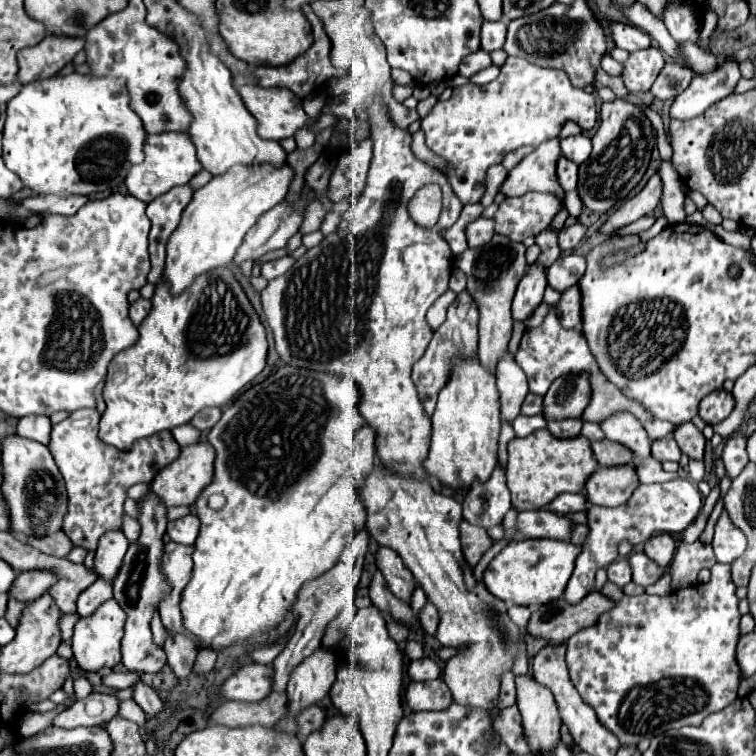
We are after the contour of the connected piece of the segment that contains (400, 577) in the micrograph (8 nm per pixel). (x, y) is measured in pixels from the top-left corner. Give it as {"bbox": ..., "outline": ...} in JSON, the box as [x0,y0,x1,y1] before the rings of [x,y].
{"bbox":[376,547,416,601],"outline":[[[378,547],[378,551],[376,551],[376,567],[382,571],[390,591],[396,597],[402,597],[404,601],[408,601],[416,581],[414,581],[412,573],[406,569],[406,565],[402,563],[400,555],[390,547]]]}

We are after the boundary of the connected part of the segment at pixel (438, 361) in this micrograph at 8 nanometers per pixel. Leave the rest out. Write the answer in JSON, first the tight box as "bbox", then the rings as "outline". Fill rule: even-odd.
{"bbox":[412,291,478,415],"outline":[[[466,291],[458,293],[456,301],[448,307],[446,321],[434,331],[434,337],[426,349],[426,353],[420,357],[420,361],[412,369],[412,381],[420,393],[420,399],[424,403],[424,409],[428,415],[432,415],[436,407],[438,391],[444,387],[444,381],[448,379],[448,373],[452,369],[452,357],[470,357],[478,349],[478,305],[474,297]]]}

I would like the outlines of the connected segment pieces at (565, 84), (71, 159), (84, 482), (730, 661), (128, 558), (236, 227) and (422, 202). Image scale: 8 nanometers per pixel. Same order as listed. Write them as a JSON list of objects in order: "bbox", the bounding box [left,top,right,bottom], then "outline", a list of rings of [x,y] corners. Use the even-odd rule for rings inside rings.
[{"bbox":[422,57,598,205],"outline":[[[508,57],[506,63],[500,67],[500,75],[492,83],[488,85],[466,83],[462,87],[456,87],[448,101],[438,99],[432,111],[422,119],[422,129],[426,133],[426,145],[450,163],[450,171],[446,175],[452,183],[452,189],[458,195],[458,199],[464,205],[468,205],[468,203],[480,201],[486,189],[486,183],[484,183],[486,169],[490,165],[500,163],[508,151],[514,151],[522,145],[538,147],[542,141],[556,137],[566,121],[574,121],[584,131],[590,131],[598,121],[594,95],[586,93],[584,89],[572,87],[566,73],[558,69],[538,67],[530,61],[522,61],[522,57]]]},{"bbox":[2,73,146,195],"outline":[[[80,73],[54,75],[26,83],[20,93],[8,101],[2,157],[6,167],[36,193],[90,195],[116,189],[124,183],[130,167],[142,163],[146,135],[142,119],[130,107],[130,93],[124,79]]]},{"bbox":[48,407,180,551],"outline":[[[96,407],[78,409],[66,421],[52,427],[48,449],[66,481],[68,515],[64,517],[64,533],[78,547],[94,551],[102,533],[122,527],[126,489],[134,483],[152,483],[156,473],[180,455],[180,445],[170,431],[160,431],[134,443],[132,449],[114,449],[98,437],[100,413]]]},{"bbox":[566,563,742,745],"outline":[[[716,563],[710,569],[710,573],[712,573],[712,577],[710,577],[708,583],[698,583],[694,587],[674,591],[666,597],[656,597],[656,595],[646,595],[646,593],[640,595],[640,597],[624,595],[622,601],[618,601],[614,605],[614,609],[606,611],[594,625],[578,631],[576,635],[572,635],[568,639],[566,663],[568,663],[572,685],[576,687],[580,697],[596,709],[598,719],[602,721],[602,725],[606,725],[620,739],[622,745],[638,745],[642,739],[656,737],[656,735],[666,733],[670,729],[678,729],[678,727],[684,727],[684,725],[700,725],[706,715],[728,707],[738,697],[738,685],[742,681],[742,671],[740,671],[738,661],[736,661],[736,645],[738,645],[738,639],[740,639],[740,617],[742,617],[740,609],[738,609],[740,599],[736,597],[736,585],[730,577],[730,565]]]},{"bbox":[114,491,170,673],"outline":[[[148,491],[138,503],[138,523],[140,523],[140,537],[136,543],[130,543],[122,567],[118,575],[114,577],[114,599],[120,603],[120,607],[126,611],[126,627],[124,627],[124,639],[122,639],[122,665],[128,671],[136,673],[158,673],[166,665],[166,653],[164,649],[152,645],[152,633],[150,633],[150,621],[154,613],[158,611],[160,601],[170,591],[170,585],[162,573],[162,553],[164,553],[164,531],[166,531],[166,505]]]},{"bbox":[162,163,294,295],"outline":[[[288,163],[280,167],[234,165],[224,175],[218,175],[208,185],[196,189],[190,203],[182,211],[178,229],[170,235],[166,247],[166,267],[162,275],[170,281],[170,291],[178,295],[190,287],[194,277],[214,267],[230,265],[248,229],[258,221],[260,215],[286,197],[292,177],[294,169]]]},{"bbox":[408,184,442,227],"outline":[[[436,184],[426,185],[424,189],[420,189],[408,205],[412,219],[422,227],[430,227],[430,223],[434,225],[440,215],[441,197],[442,191]]]}]

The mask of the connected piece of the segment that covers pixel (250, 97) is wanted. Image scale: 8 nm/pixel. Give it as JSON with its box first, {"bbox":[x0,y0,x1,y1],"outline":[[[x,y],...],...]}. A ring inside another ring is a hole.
{"bbox":[238,85,308,141],"outline":[[[240,85],[238,93],[246,109],[256,119],[256,129],[262,139],[282,141],[286,137],[294,137],[294,133],[308,121],[308,115],[302,109],[302,99],[290,93],[290,89]]]}

